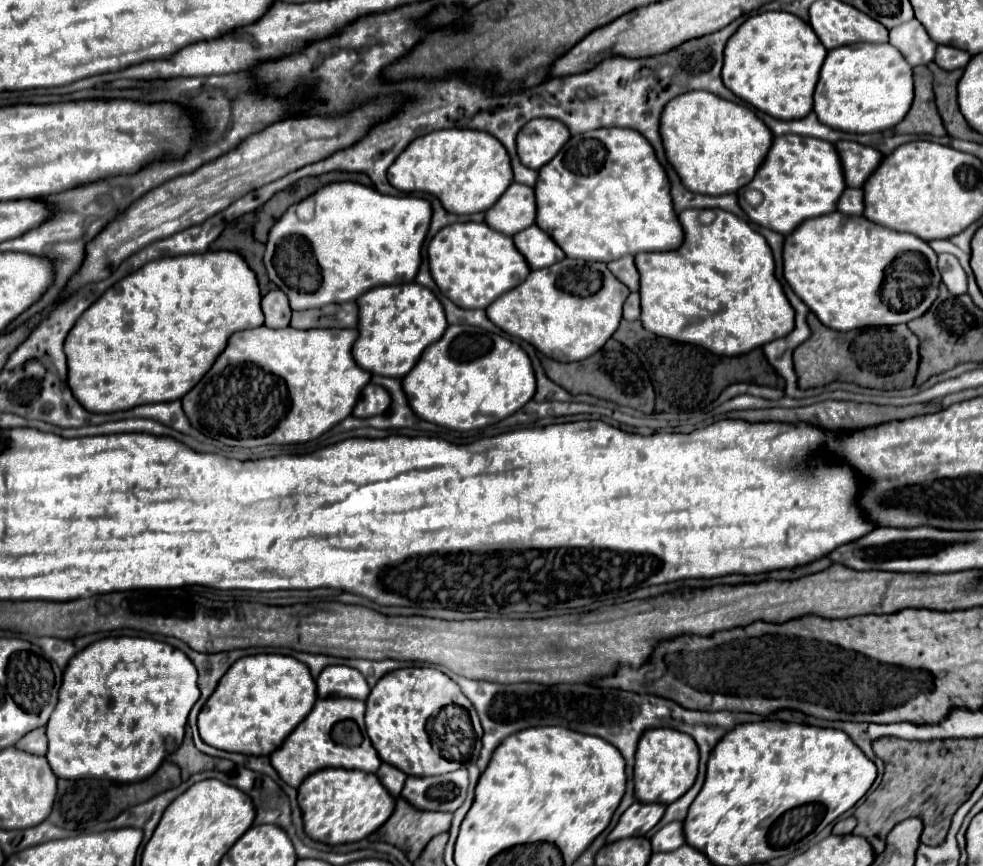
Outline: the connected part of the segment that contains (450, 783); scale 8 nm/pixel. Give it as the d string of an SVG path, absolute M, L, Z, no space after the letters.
M456 770L444 776L416 778L408 776L400 796L420 810L454 812L466 798L468 772Z

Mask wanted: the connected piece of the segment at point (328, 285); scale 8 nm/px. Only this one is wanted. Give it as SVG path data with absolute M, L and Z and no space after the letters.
M356 182L328 184L306 200L290 206L270 228L264 254L268 278L288 296L292 310L350 302L376 286L412 282L420 266L420 250L426 238L430 216L432 208L424 198L386 196Z

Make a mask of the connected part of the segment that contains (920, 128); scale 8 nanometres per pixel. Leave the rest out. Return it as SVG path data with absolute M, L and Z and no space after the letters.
M926 66L914 68L914 88L916 98L906 114L906 118L894 128L896 134L932 134L946 136L946 128L936 110L932 92L932 72Z

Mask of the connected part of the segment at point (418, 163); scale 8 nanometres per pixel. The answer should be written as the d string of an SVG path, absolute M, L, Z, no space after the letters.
M436 130L416 138L394 160L388 182L400 192L434 194L450 214L486 212L512 184L512 168L506 148L480 130Z

